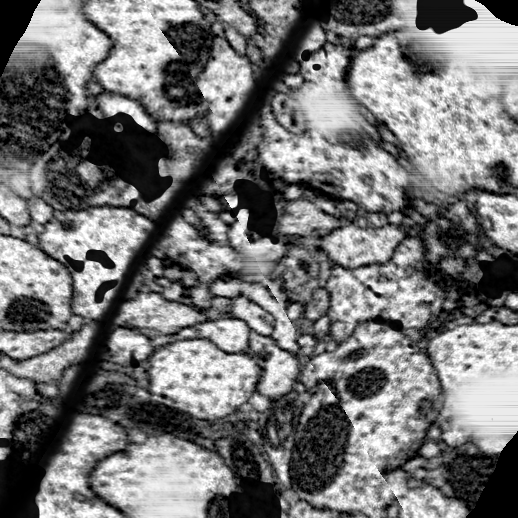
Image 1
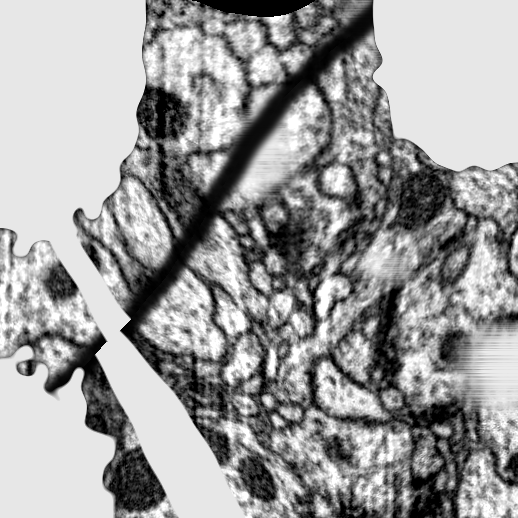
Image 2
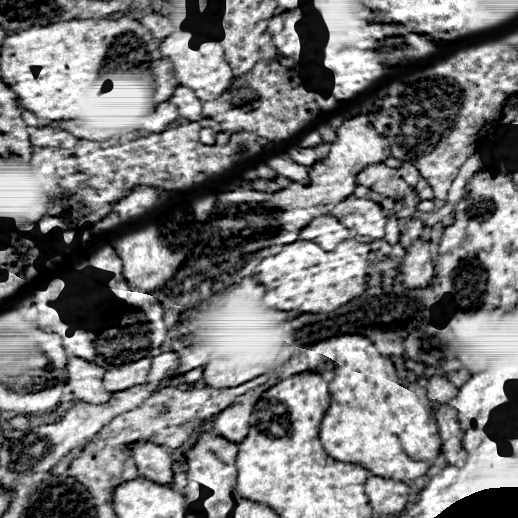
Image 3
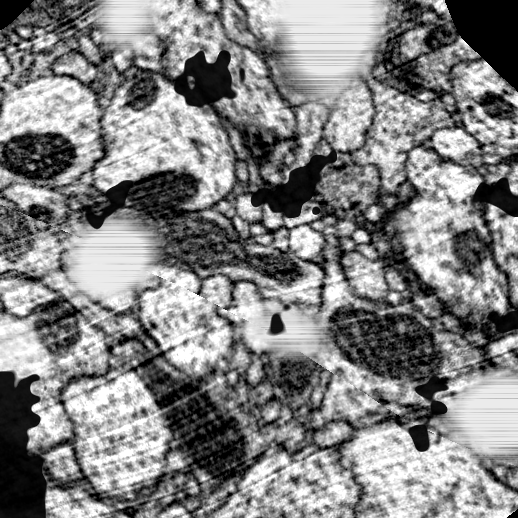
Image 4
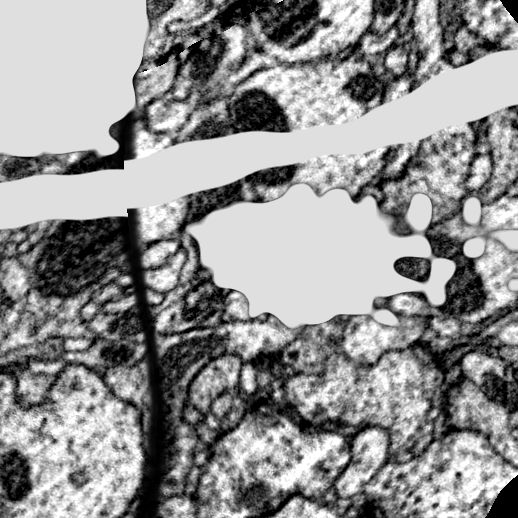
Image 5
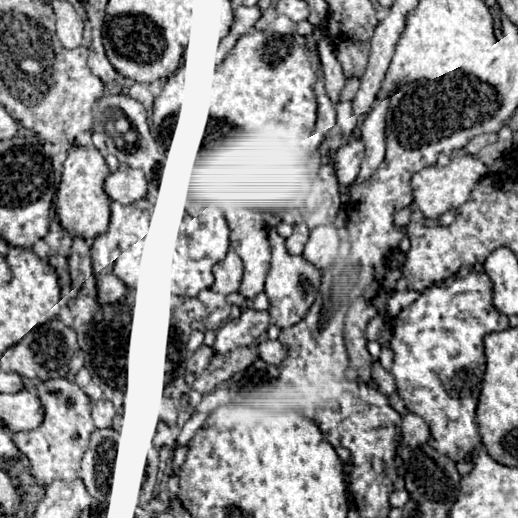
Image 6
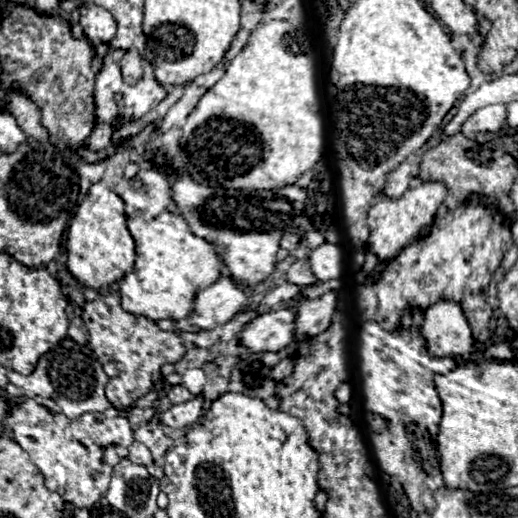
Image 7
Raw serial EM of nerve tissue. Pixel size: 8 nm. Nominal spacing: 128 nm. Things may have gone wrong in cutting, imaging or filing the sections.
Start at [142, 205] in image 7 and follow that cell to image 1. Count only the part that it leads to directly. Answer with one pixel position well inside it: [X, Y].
[130, 345]

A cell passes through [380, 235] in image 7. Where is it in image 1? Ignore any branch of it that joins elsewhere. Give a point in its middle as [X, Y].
[229, 95]

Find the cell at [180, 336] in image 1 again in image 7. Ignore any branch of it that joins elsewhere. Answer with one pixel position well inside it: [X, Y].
[218, 305]

